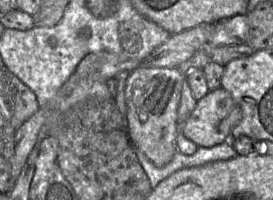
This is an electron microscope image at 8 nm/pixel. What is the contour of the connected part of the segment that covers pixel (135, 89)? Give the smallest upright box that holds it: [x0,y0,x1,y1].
[125,67,185,166]

